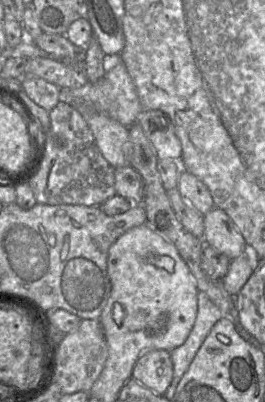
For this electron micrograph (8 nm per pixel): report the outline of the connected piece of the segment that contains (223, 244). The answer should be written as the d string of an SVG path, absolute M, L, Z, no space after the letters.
M214 207L204 215L205 245L224 253L230 259L242 255L248 245L233 220L220 208Z

